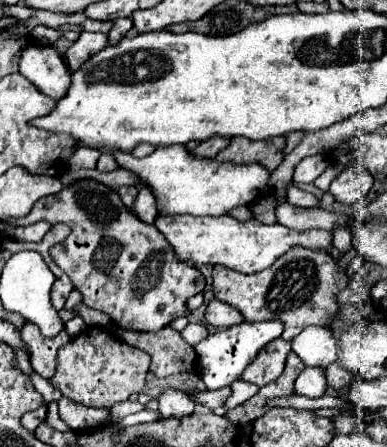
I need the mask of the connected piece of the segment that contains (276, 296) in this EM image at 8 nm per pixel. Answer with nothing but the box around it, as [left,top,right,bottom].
[213,248,349,340]

